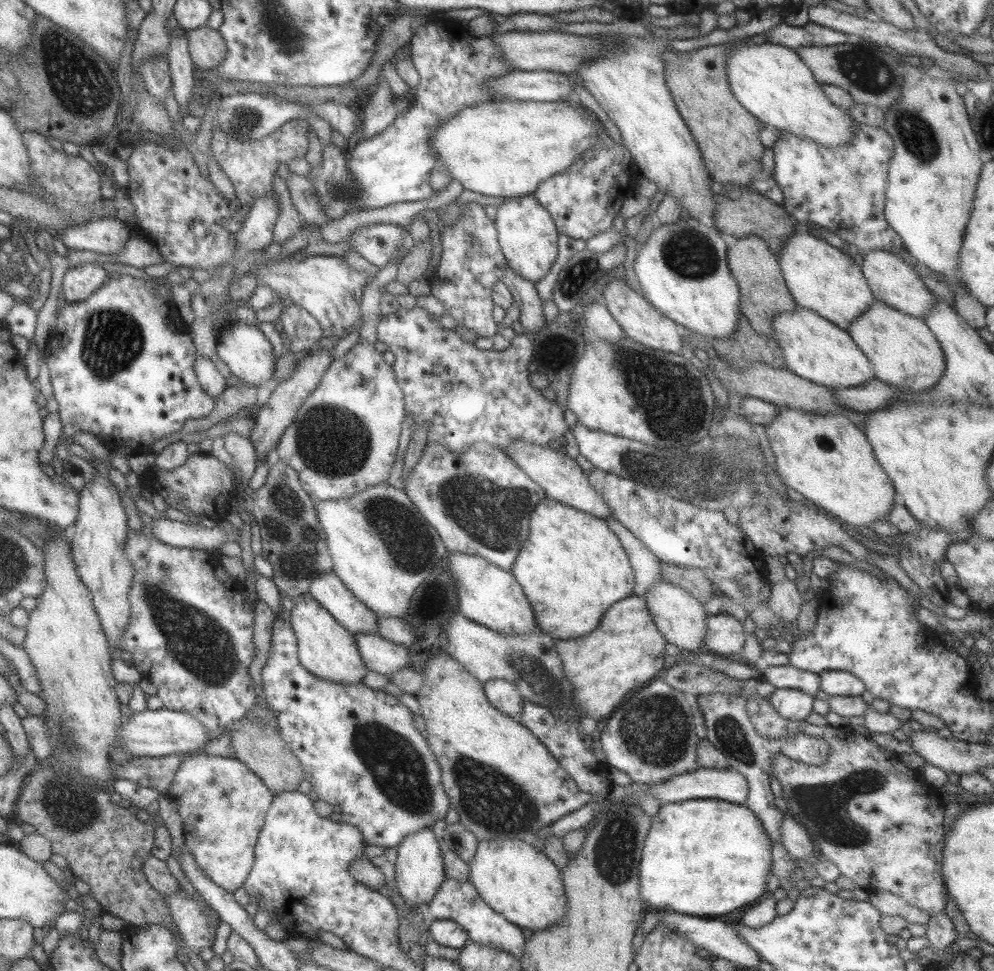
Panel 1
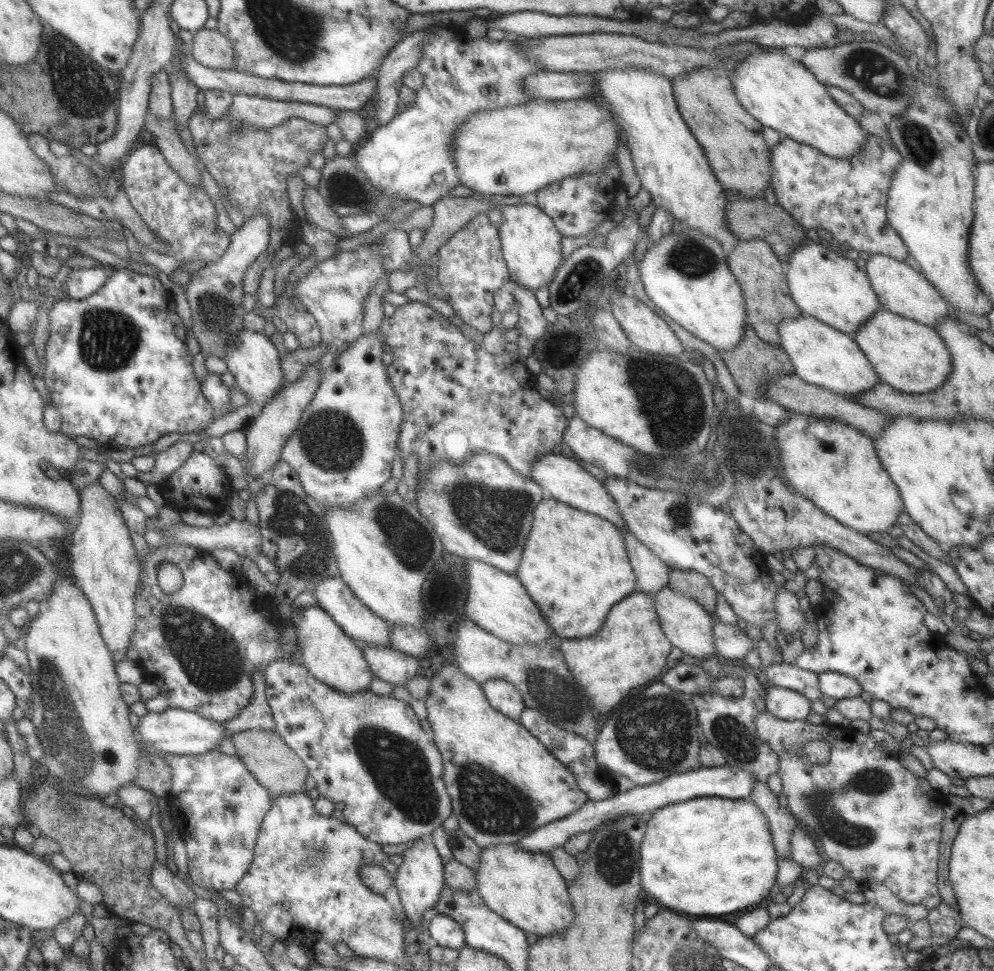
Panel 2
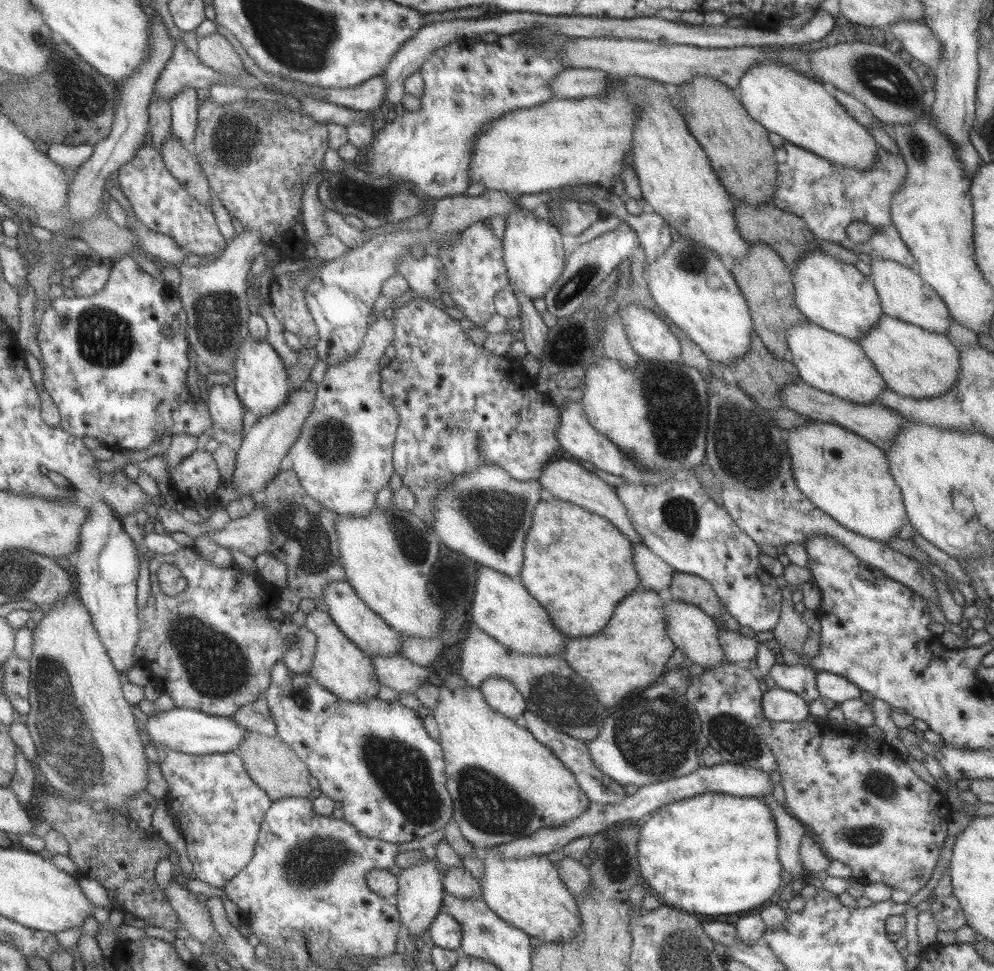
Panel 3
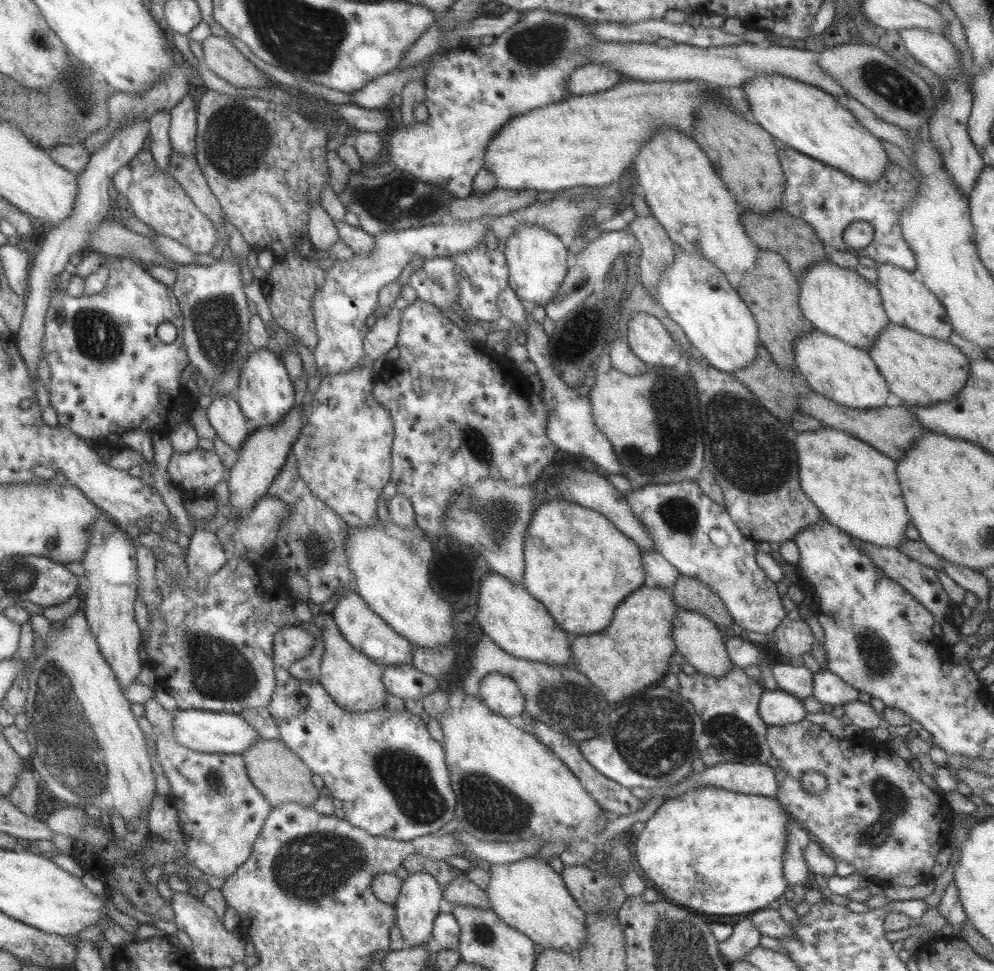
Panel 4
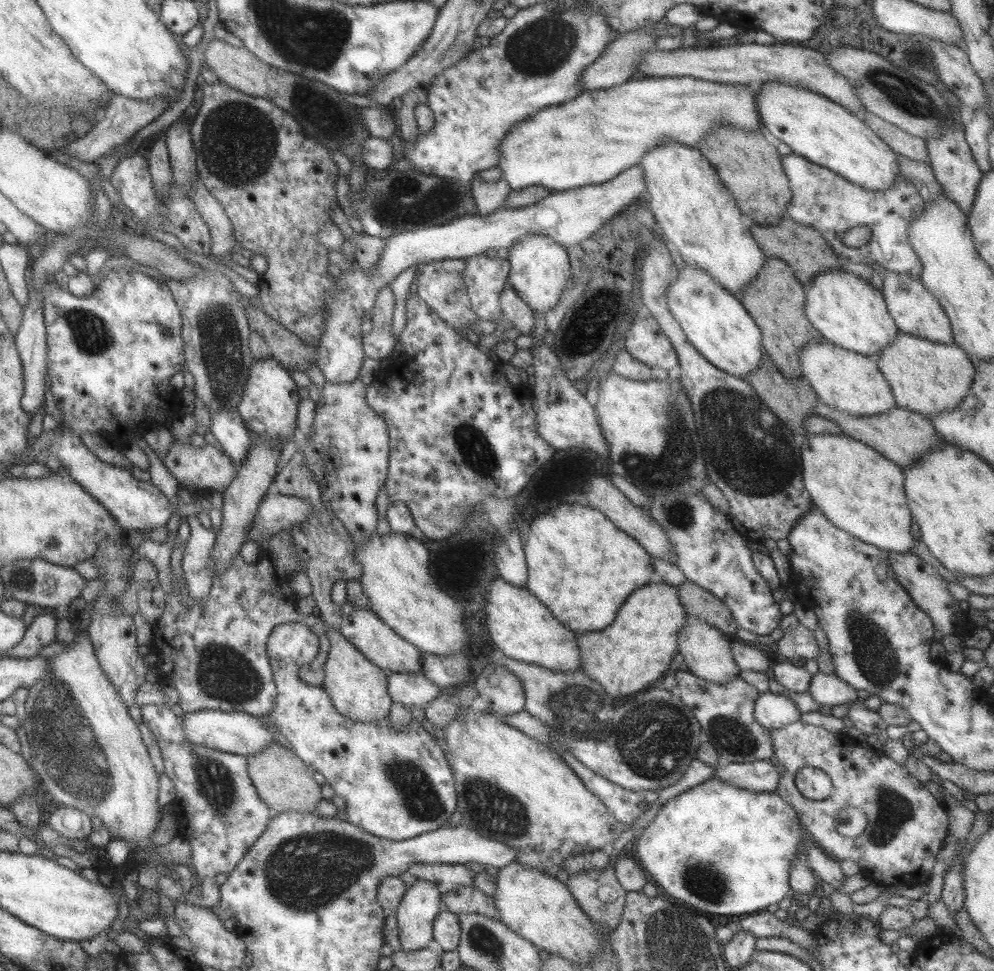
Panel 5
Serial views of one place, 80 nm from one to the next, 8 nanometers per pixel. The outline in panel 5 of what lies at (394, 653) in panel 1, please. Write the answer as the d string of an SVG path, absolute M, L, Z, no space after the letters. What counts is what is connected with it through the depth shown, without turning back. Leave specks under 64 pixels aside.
M421 673L387 674L387 692L392 702L402 704L407 710L424 709L441 688L435 686Z

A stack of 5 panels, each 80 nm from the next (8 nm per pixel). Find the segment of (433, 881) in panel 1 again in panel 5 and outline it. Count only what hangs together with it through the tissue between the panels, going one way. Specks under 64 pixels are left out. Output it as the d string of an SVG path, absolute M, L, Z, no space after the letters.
M416 880L406 887L396 915L400 950L419 950L432 940L432 924L442 909L442 895L434 884Z

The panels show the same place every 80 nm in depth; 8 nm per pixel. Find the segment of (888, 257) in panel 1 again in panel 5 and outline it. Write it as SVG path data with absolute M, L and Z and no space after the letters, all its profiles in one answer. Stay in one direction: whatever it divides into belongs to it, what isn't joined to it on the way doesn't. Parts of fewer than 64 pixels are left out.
M887 270L883 277L881 292L887 312L894 320L898 332L910 334L929 342L954 344L948 316L937 299L923 286L919 278Z

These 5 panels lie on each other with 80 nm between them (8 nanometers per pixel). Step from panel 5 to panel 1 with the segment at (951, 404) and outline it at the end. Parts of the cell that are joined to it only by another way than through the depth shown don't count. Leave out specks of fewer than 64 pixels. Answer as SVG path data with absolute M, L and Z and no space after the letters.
M874 300L872 305L854 320L847 330L851 340L861 349L874 370L874 378L909 392L925 391L941 378L945 357L935 335L923 319L907 316L886 304Z

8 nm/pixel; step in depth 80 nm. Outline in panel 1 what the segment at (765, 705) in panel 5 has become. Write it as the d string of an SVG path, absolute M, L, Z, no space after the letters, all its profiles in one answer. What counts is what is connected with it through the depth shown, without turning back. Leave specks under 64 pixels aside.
M774 688L767 697L768 703L781 718L790 721L804 721L811 712L814 697L791 688Z

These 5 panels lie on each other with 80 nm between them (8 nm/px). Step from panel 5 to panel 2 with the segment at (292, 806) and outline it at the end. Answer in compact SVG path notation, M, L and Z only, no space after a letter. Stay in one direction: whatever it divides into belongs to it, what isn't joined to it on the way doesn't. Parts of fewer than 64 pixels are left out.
M245 730L231 736L236 755L242 760L245 768L263 788L267 789L271 799L277 796L307 793L305 778L309 772L302 760L289 748L274 730Z

